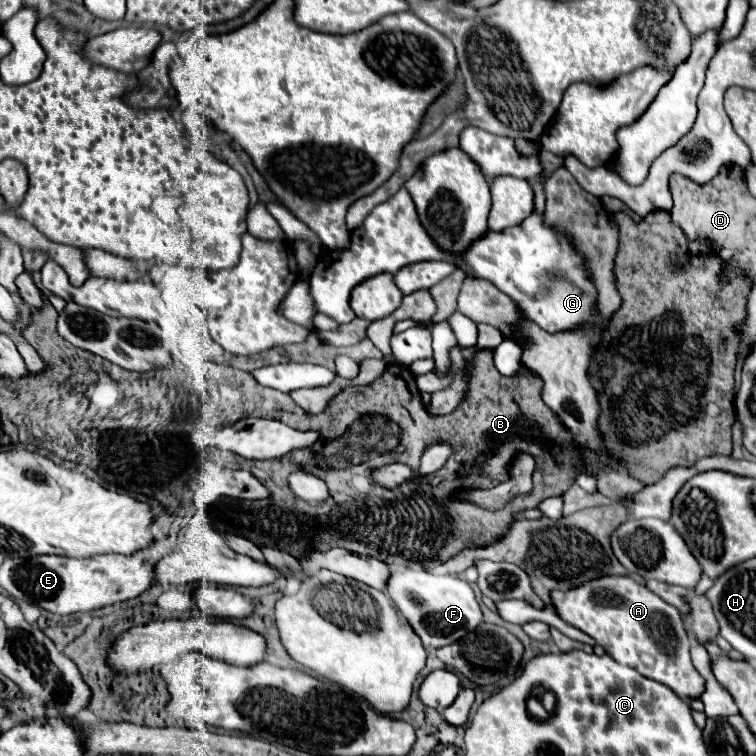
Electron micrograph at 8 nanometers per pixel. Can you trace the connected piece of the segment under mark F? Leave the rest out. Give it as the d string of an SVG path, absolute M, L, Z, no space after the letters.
M444 563L437 565L435 573L424 568L400 568L392 572L386 588L386 594L394 600L394 606L406 616L426 648L442 648L458 642L468 632L474 632L474 628L478 628L484 618L476 602L474 590L465 581L466 570L460 574L448 574L444 570Z

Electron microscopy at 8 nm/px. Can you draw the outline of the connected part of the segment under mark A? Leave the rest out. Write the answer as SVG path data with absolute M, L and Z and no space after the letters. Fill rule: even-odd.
M602 576L570 592L552 592L552 602L562 620L592 636L614 660L630 664L642 676L666 684L682 698L702 694L704 682L690 660L690 638L684 630L682 614L644 584L630 576ZM640 654L650 654L654 666L646 666Z

